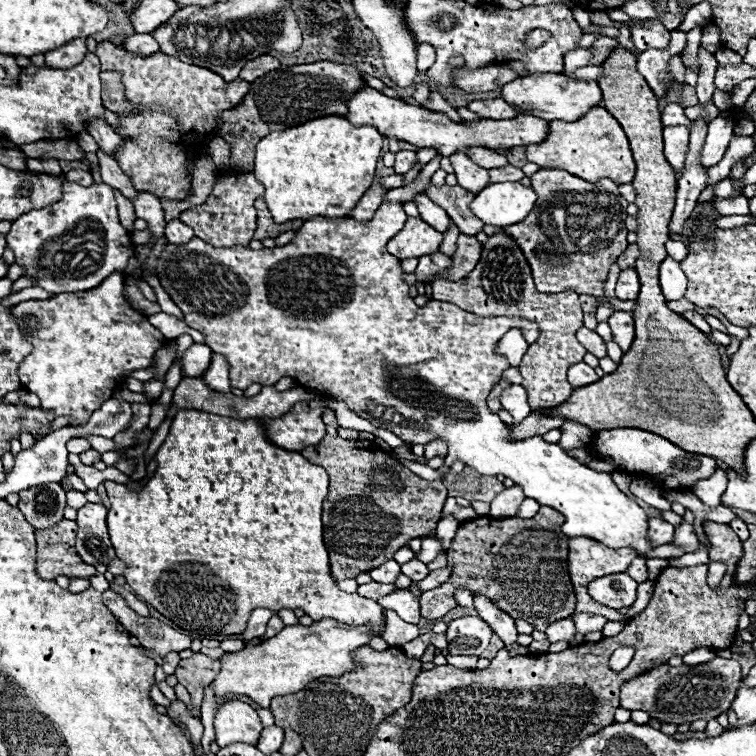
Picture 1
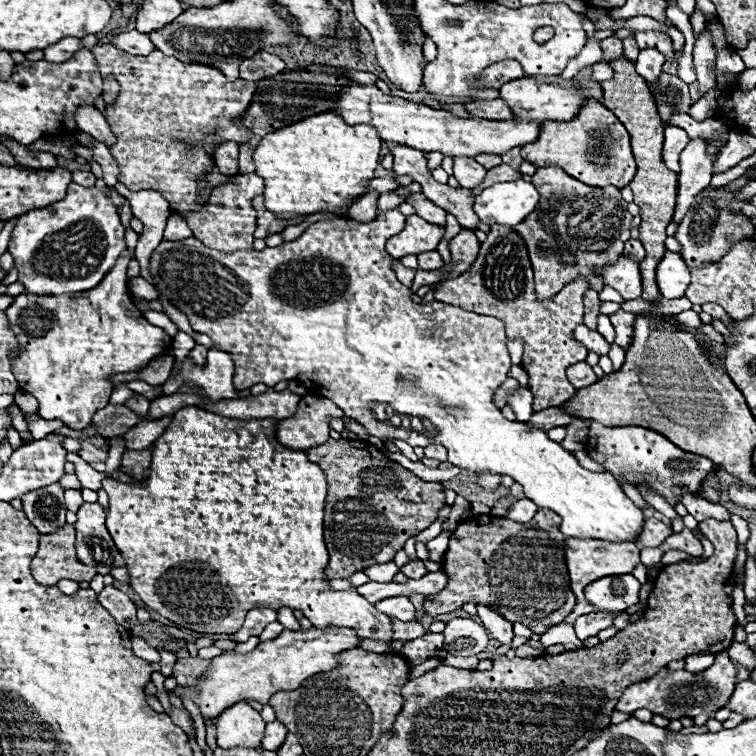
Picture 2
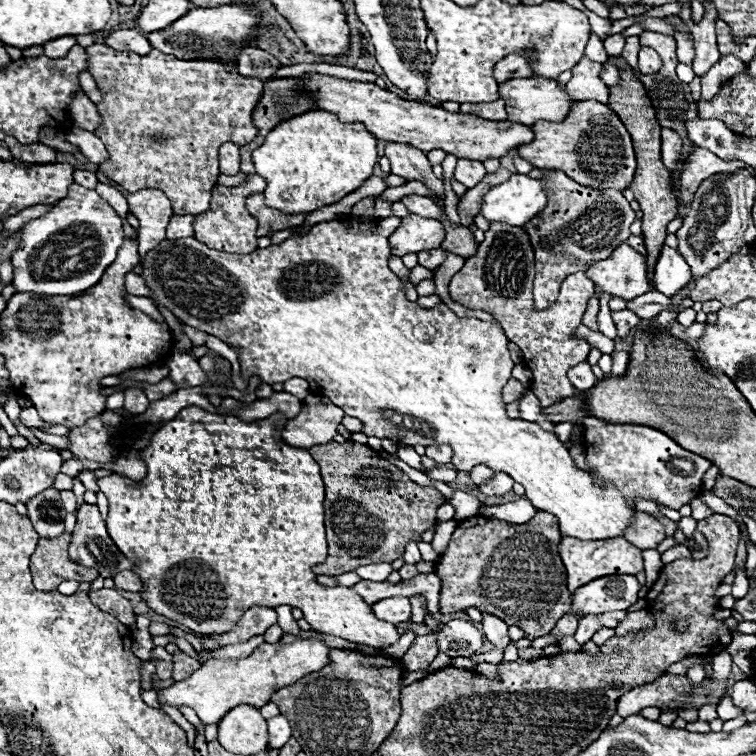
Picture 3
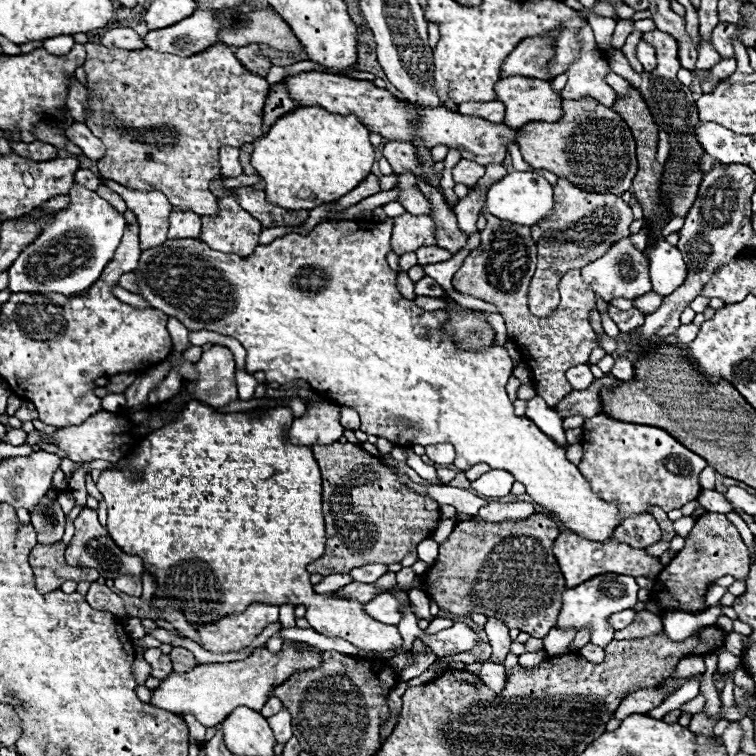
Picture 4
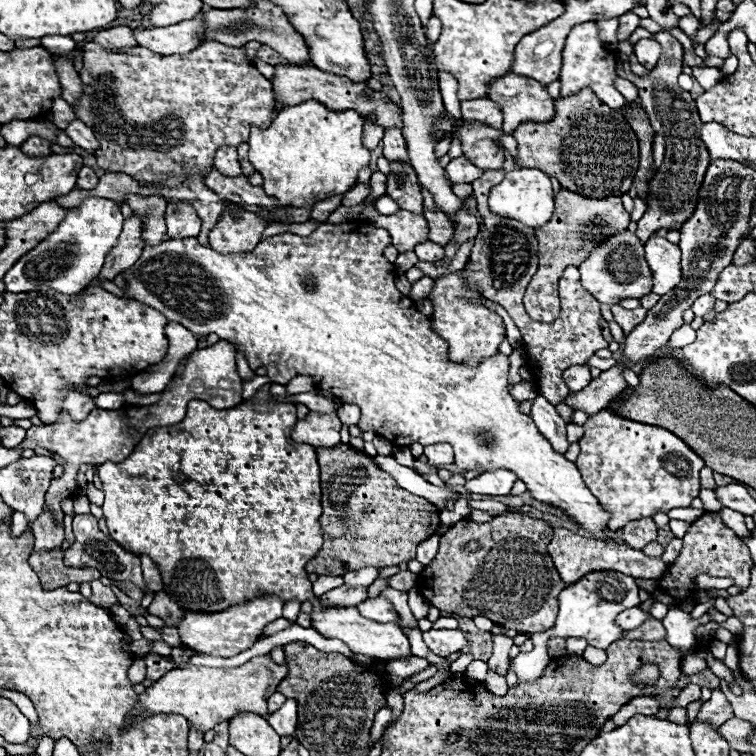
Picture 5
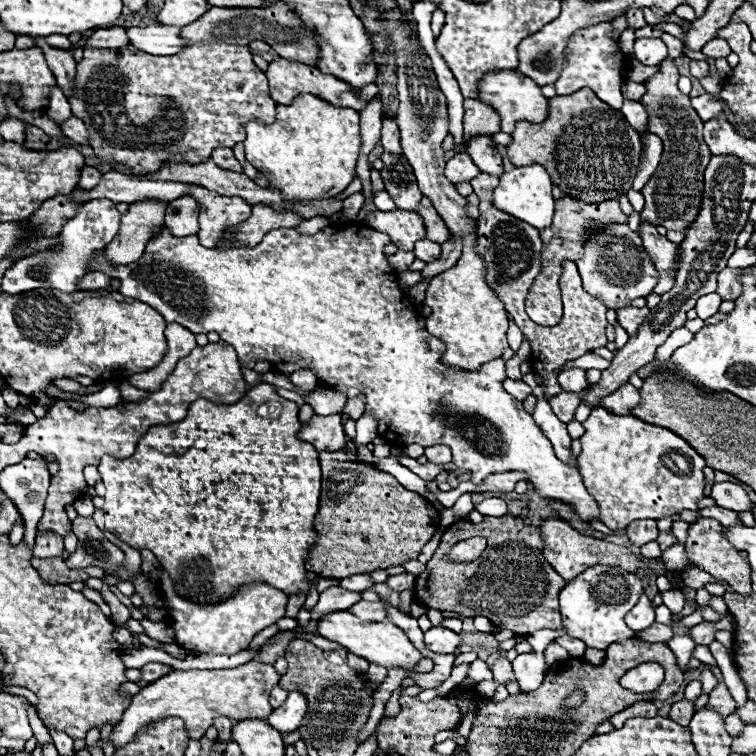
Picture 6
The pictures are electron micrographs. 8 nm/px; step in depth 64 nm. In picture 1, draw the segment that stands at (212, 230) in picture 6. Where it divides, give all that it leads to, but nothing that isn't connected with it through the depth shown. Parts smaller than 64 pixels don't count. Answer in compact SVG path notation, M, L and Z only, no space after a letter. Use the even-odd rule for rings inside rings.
M100 42L96 56L102 62L102 70L122 72L126 98L144 108L138 116L120 116L122 126L118 134L124 140L122 148L116 152L120 168L130 176L138 192L152 192L154 196L168 200L184 200L190 196L192 162L206 144L204 134L212 134L218 126L216 114L242 102L250 84L240 78L228 84L208 68L184 64L162 52L152 54L150 58L136 58L112 42ZM160 106L166 108L166 112L158 112Z

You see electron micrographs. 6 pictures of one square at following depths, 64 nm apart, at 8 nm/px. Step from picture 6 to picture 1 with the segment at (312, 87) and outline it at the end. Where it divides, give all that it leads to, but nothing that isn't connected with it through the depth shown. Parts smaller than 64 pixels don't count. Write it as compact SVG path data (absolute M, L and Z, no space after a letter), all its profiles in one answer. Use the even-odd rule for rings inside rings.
M364 88L358 94L354 94L348 102L348 120L356 126L374 126L380 134L388 138L398 138L404 142L410 142L414 146L426 148L438 148L440 156L450 156L456 150L464 152L470 146L484 146L490 150L496 148L514 148L514 146L528 146L528 144L538 144L546 140L548 134L548 124L538 116L528 116L520 114L512 120L474 120L474 122L462 122L456 124L452 122L446 114L442 112L432 112L426 108L416 108L410 104L404 104L402 100L390 98L374 88ZM510 142L520 142L520 144L510 144Z

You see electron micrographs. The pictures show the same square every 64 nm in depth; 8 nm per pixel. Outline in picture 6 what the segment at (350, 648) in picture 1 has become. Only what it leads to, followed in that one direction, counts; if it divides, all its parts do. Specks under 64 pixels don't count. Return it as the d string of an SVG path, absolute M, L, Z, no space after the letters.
M250 660L238 668L230 670L172 670L164 680L156 680L148 686L144 686L134 698L130 708L124 712L122 720L114 726L110 734L112 746L124 746L134 740L136 732L146 728L150 722L178 716L184 718L186 730L190 738L198 740L204 736L204 732L214 724L214 718L228 716L232 720L244 720L244 718L262 718L270 716L272 708L268 702L268 696L278 684L280 674L274 670L272 664Z

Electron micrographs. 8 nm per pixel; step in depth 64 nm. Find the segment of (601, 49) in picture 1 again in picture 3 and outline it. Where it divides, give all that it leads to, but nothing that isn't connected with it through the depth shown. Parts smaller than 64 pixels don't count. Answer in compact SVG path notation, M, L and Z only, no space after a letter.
M614 34L614 36L608 36L604 40L604 48L608 52L608 58L618 58L622 54L622 48L624 48L624 36L622 34Z

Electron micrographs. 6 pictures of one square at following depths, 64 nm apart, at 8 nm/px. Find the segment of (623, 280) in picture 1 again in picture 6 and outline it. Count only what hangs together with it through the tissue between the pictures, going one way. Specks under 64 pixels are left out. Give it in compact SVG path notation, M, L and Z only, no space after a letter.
M614 224L592 234L586 242L584 256L576 264L584 290L596 296L606 308L624 308L632 300L648 296L658 282L658 272L650 262L638 232L632 232L628 224Z

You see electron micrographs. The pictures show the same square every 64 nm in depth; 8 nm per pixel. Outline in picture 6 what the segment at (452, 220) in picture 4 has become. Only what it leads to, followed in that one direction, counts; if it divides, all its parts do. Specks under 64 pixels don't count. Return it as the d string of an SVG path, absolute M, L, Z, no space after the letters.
M424 196L420 206L418 206L418 214L424 218L424 224L426 224L426 238L432 240L432 242L446 242L450 238L450 232L448 232L448 226L440 220L438 212L432 208L432 202Z

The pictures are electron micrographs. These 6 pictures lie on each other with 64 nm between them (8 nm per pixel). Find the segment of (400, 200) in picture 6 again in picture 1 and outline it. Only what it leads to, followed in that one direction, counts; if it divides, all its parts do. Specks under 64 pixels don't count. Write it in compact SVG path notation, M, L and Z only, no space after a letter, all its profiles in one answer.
M424 194L416 196L414 202L416 202L416 206L418 206L418 210L420 210L420 218L422 218L424 222L432 224L432 228L436 228L436 230L442 232L442 234L448 232L452 220L450 220L450 216L446 214L444 208L436 206L436 204L434 204L432 200L428 200L428 196L424 196Z

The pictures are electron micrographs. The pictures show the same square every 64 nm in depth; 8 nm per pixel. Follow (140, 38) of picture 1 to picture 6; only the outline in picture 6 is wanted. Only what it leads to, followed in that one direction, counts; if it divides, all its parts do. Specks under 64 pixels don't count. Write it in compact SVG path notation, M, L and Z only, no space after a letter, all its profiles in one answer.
M112 26L112 28L104 28L104 30L96 30L90 40L90 46L94 48L122 48L128 46L130 40L126 36L126 28L122 26Z

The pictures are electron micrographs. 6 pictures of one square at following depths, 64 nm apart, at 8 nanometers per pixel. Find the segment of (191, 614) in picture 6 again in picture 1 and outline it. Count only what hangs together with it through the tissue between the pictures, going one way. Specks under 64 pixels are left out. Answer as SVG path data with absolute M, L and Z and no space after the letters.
M256 608L252 614L250 614L250 620L248 620L248 628L246 632L242 634L242 640L252 640L256 636L262 636L266 632L266 624L270 620L274 612L266 610L266 608Z

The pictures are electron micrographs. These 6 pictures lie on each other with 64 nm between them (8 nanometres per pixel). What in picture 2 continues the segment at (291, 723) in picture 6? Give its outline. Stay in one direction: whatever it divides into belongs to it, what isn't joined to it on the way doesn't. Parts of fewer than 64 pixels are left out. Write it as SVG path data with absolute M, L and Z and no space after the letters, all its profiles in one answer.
M280 722L266 724L266 732L264 732L264 738L262 738L260 750L276 750L276 748L280 748L286 734L288 734L288 730L284 728L284 724L280 724Z

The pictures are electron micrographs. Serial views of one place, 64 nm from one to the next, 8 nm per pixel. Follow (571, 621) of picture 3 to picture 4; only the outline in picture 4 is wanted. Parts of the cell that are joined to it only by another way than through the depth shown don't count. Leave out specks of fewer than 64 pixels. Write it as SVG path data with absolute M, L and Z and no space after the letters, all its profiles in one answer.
M568 629L559 634L559 631L549 631L544 640L544 649L549 656L558 656L569 653L568 644L574 639L576 632L573 629Z

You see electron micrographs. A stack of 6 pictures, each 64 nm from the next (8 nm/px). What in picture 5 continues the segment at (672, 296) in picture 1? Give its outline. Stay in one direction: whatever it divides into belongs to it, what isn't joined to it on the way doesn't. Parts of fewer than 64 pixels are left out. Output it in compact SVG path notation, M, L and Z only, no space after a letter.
M654 234L644 244L644 254L654 278L654 294L668 294L676 284L680 284L680 248L678 244L668 242L666 238Z

